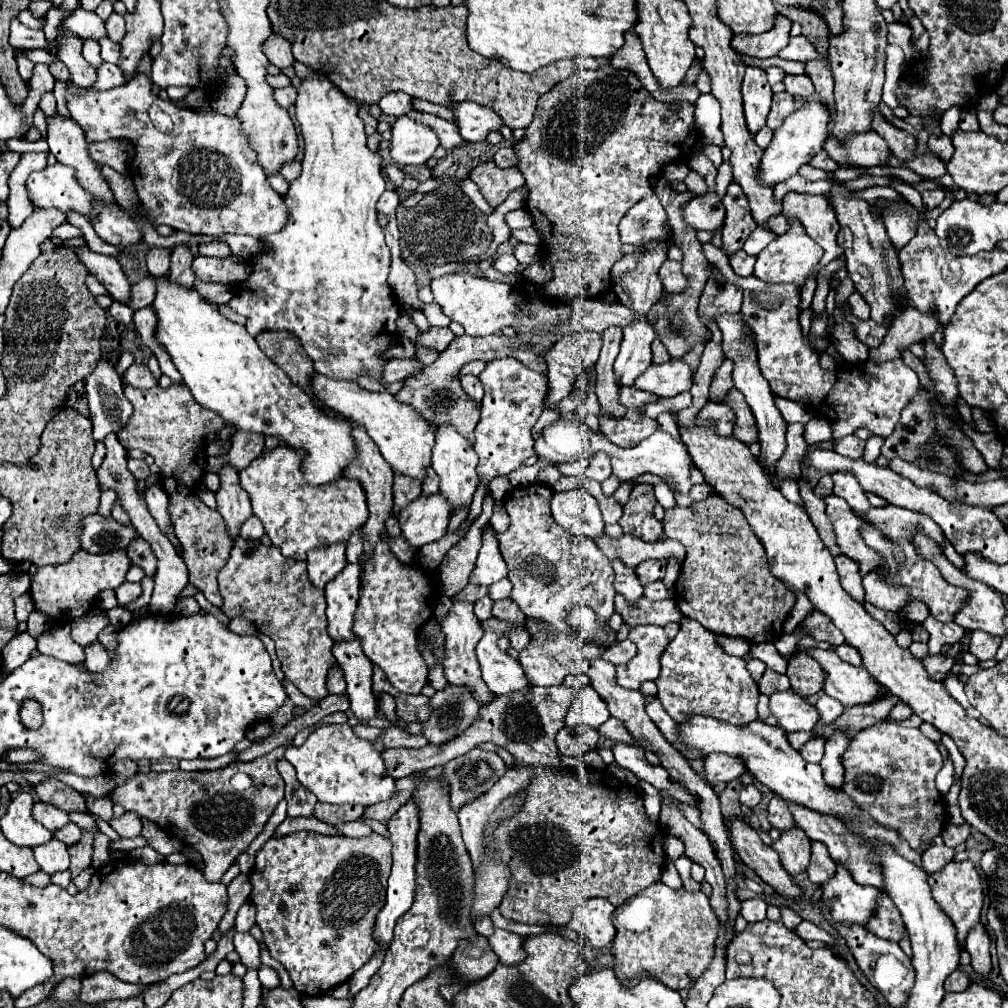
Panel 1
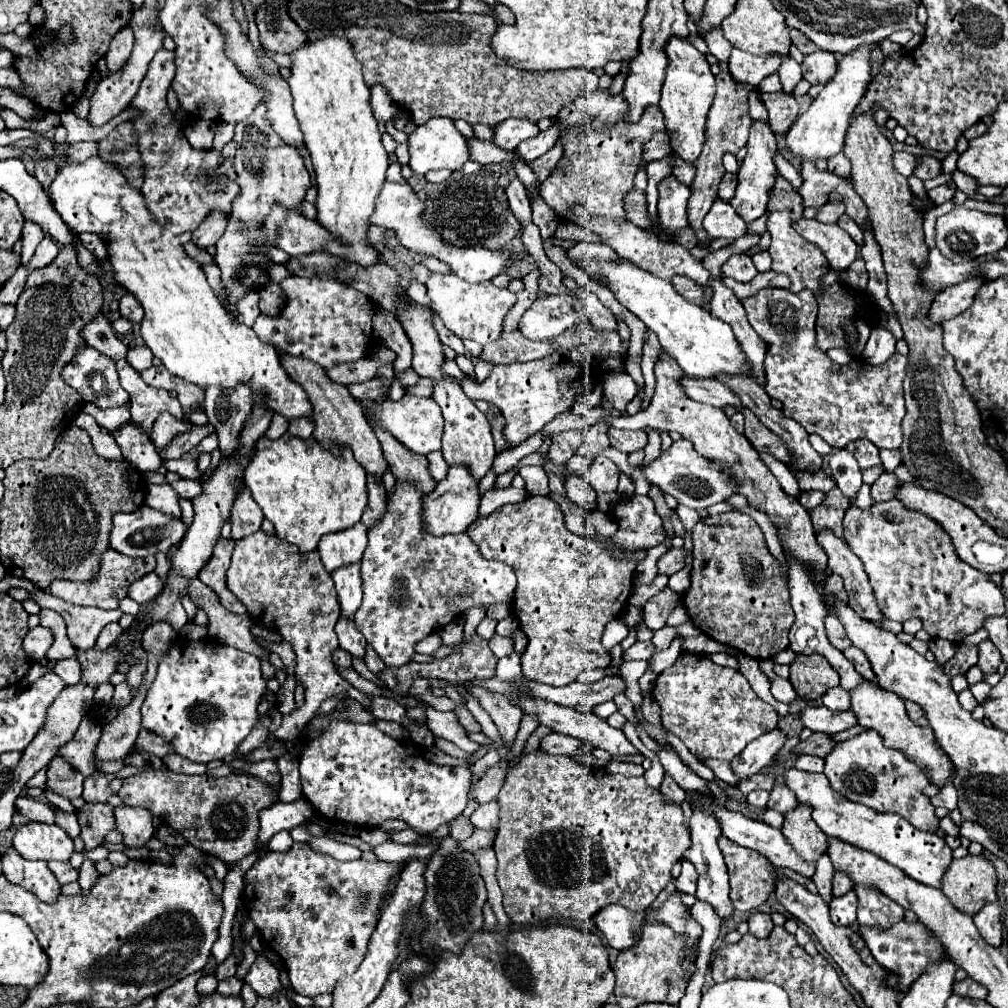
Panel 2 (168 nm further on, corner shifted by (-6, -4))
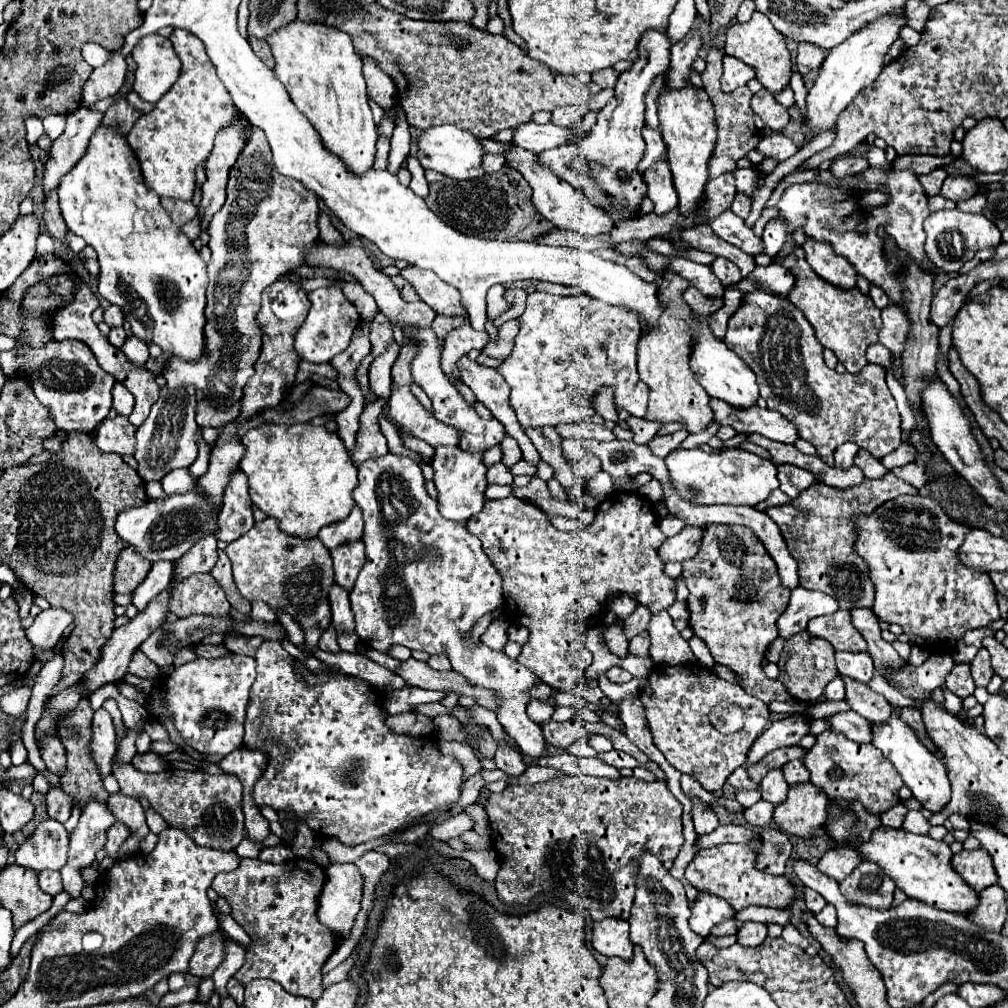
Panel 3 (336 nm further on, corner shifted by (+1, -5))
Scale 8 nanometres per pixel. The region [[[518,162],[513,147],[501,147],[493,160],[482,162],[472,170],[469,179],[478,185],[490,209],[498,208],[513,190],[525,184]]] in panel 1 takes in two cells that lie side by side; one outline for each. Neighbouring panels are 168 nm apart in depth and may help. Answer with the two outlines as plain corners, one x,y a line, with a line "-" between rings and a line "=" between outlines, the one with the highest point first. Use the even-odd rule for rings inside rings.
501,147
494,155
494,164
500,169
516,167
518,165
518,157
513,147
=
494,160
478,165
472,170
469,179
478,185
480,193
492,210
504,203
513,190
525,184
518,166
500,169
494,164

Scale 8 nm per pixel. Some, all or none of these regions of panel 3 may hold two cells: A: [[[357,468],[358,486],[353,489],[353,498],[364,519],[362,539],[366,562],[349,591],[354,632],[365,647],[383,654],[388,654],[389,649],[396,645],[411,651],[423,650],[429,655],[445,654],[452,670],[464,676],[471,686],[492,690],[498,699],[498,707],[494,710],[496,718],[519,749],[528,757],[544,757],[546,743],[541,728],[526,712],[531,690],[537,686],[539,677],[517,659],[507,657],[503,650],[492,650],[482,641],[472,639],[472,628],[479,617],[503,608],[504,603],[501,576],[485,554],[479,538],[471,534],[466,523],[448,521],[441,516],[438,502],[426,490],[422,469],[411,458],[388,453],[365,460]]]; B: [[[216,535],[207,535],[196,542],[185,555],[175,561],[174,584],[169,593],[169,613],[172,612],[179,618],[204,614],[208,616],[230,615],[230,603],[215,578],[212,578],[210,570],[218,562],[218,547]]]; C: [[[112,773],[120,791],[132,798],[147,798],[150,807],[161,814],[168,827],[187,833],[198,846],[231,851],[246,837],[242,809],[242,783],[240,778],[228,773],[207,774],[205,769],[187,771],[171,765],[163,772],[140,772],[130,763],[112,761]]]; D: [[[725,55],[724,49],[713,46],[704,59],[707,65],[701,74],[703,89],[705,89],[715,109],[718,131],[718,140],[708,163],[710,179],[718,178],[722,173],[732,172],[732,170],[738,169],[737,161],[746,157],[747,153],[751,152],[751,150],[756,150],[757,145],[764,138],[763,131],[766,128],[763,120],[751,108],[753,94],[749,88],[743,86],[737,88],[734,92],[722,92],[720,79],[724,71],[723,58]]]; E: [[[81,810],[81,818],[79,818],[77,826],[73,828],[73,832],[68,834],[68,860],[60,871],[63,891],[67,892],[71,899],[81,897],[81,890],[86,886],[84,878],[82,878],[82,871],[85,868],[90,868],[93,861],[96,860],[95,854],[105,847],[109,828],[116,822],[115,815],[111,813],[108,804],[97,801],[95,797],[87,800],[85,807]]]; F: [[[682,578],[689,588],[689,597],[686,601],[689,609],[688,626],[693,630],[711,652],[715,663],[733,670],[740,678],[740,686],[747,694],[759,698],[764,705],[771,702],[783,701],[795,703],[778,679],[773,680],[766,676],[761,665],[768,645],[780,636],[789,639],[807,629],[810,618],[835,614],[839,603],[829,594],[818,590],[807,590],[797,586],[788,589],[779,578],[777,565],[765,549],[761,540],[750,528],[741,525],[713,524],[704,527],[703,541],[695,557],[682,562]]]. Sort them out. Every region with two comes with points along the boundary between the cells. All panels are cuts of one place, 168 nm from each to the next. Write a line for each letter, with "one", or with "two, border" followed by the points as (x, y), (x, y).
A: one
B: two, border (209, 573), (191, 573), (174, 583)
C: one
D: one
E: one
F: two, border (791, 589), (786, 607), (775, 622), (778, 635)

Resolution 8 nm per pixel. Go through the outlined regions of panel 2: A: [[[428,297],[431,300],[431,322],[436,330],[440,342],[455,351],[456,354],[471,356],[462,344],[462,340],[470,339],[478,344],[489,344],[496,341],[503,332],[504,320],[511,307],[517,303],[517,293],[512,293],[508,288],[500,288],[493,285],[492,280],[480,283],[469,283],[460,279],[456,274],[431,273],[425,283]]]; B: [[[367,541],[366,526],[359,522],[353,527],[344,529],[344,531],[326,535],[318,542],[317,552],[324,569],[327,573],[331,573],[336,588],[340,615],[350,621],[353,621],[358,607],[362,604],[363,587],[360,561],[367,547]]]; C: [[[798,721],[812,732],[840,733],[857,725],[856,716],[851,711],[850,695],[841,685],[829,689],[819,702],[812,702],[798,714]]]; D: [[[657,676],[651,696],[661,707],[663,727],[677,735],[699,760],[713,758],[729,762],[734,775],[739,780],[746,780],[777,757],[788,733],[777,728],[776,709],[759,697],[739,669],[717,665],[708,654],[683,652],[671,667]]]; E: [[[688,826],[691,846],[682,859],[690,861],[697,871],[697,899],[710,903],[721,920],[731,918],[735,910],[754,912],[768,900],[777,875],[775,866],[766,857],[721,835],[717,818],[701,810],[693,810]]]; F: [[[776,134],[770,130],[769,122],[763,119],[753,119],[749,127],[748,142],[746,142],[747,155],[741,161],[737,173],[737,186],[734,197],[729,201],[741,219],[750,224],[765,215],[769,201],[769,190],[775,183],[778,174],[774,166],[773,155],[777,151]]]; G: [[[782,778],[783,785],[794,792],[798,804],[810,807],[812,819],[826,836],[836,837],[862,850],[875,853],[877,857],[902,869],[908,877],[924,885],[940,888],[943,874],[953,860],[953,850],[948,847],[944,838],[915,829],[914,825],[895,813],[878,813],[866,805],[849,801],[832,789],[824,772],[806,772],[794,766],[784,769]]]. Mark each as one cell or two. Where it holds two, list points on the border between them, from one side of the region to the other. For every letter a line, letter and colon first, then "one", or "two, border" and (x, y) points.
A: two, border (431, 310), (444, 325), (461, 340)
B: two, border (359, 562), (353, 562), (344, 567), (336, 568), (331, 573)
C: two, border (819, 702), (831, 710), (850, 710)
D: two, border (776, 728), (758, 735), (728, 761)
E: two, border (720, 834), (717, 837), (717, 846), (726, 867), (730, 887), (728, 895), (734, 910)
F: one
G: one

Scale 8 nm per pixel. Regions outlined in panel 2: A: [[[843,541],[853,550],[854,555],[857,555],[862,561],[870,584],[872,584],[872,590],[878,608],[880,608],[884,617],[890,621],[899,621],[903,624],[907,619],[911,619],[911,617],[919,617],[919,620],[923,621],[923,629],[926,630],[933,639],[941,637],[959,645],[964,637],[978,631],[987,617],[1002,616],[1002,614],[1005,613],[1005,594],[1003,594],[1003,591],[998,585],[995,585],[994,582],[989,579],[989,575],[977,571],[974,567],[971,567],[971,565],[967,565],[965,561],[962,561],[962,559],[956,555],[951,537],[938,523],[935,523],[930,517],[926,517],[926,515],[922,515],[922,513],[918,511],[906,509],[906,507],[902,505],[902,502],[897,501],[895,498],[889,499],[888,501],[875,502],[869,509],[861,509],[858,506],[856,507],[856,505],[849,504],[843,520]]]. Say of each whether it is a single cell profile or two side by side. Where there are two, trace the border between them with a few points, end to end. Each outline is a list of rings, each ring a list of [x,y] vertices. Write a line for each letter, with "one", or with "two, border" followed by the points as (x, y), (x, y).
A: one

